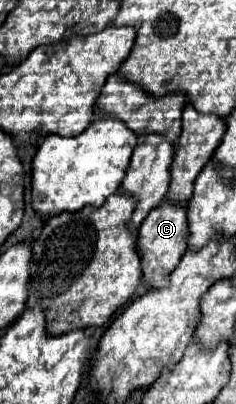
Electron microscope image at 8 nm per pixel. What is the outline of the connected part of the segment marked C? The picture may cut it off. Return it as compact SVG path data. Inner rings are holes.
M164 198L138 228L138 252L142 258L142 272L148 286L168 286L168 272L172 272L188 248L188 210L186 202L172 202Z

